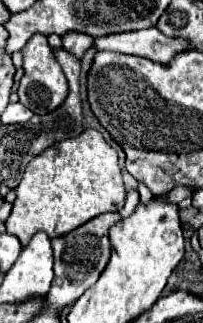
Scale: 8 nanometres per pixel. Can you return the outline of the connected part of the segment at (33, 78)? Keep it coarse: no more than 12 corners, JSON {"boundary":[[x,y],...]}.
{"boundary":[[44,35],[24,47],[20,103],[58,109],[68,81]]}

